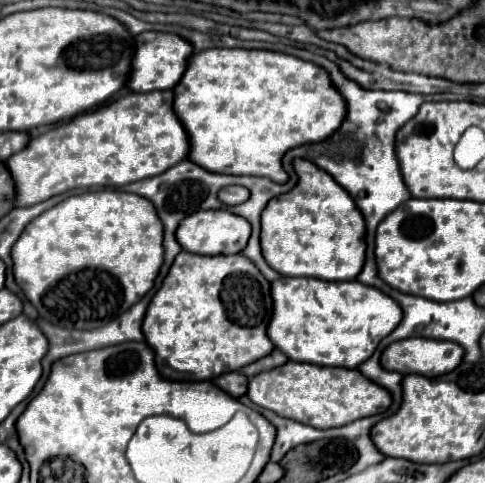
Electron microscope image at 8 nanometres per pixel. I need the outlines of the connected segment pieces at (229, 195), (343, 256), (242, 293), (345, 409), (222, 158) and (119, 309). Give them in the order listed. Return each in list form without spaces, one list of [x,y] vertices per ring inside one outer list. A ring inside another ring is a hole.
[[[226,186],[220,190],[220,200],[228,206],[236,206],[242,204],[250,198],[250,190],[244,186]]]
[[[294,160],[298,184],[278,198],[272,198],[262,212],[260,244],[270,268],[282,276],[312,276],[320,280],[354,280],[366,260],[366,222],[352,196],[322,168],[308,160]]]
[[[180,252],[164,278],[160,290],[154,294],[146,318],[144,336],[150,348],[156,352],[156,366],[162,376],[172,380],[188,378],[196,374],[196,380],[210,380],[222,372],[242,370],[246,364],[268,356],[274,350],[266,330],[272,318],[272,296],[270,282],[254,266],[254,262],[242,254],[232,256],[200,256],[190,252]]]
[[[292,360],[284,366],[250,378],[248,398],[262,408],[268,408],[284,418],[292,418],[314,428],[346,426],[354,420],[382,414],[392,404],[390,392],[380,384],[368,380],[360,370],[314,366]]]
[[[210,48],[190,58],[188,70],[174,88],[174,110],[190,132],[190,160],[220,174],[266,176],[274,182],[288,182],[282,156],[302,144],[330,138],[346,118],[346,100],[334,88],[328,72],[312,62],[274,50]]]
[[[98,190],[66,198],[32,220],[12,248],[14,278],[40,316],[62,328],[92,330],[122,316],[152,286],[164,260],[164,228],[154,204],[130,192]]]

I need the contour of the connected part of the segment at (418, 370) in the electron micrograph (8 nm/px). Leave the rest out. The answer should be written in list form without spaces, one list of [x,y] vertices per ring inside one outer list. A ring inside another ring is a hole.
[[[406,338],[390,344],[380,364],[386,370],[400,374],[422,374],[440,376],[442,372],[452,372],[464,356],[464,348],[456,342],[428,340],[428,338]]]

